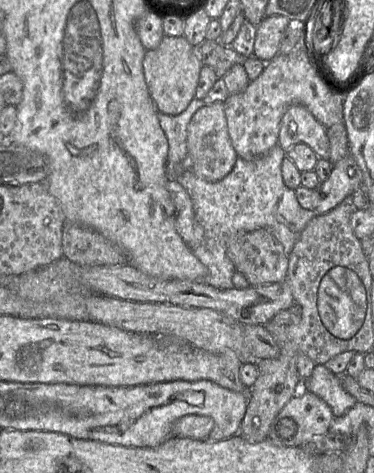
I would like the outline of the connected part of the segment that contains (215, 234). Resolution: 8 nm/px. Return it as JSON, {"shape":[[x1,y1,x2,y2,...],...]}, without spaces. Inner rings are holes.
{"shape":[[194,97,182,113,168,115,158,112,158,119,168,141,168,179,177,180,186,189,192,200,196,219,204,229,202,243,192,250,207,268,204,283,216,289,227,290,234,287,232,276,236,271,226,253,229,237,264,228,282,244,284,253,288,256,309,221,320,214,302,208,295,190,284,184,281,167,286,151,279,144,253,160,238,156,232,171,220,181,208,182,194,174,187,167,187,128,194,113,204,105,202,99]]}

